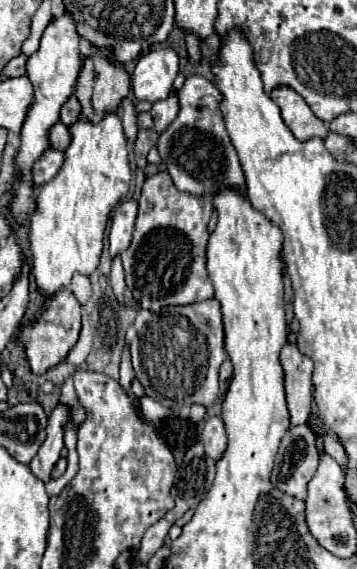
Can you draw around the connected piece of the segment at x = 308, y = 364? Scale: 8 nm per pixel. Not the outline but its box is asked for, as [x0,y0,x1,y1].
[279,343,313,427]

